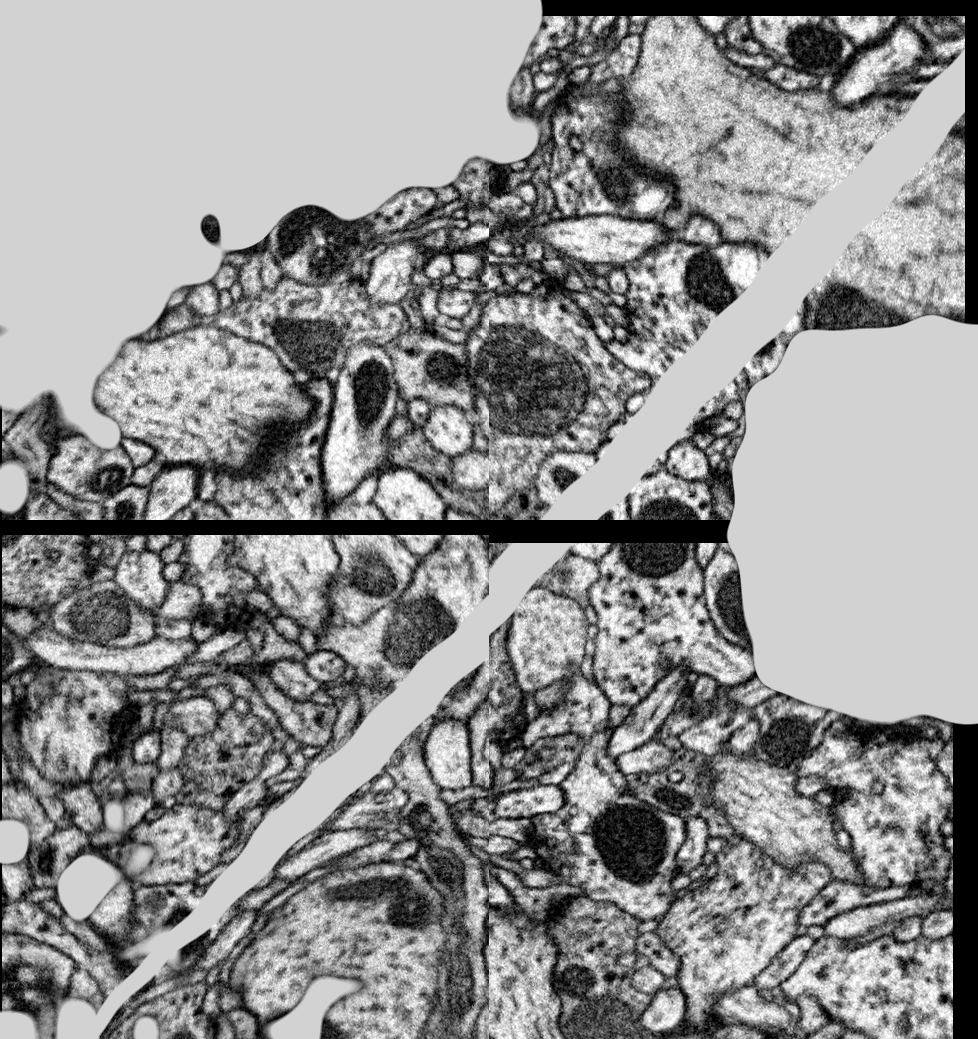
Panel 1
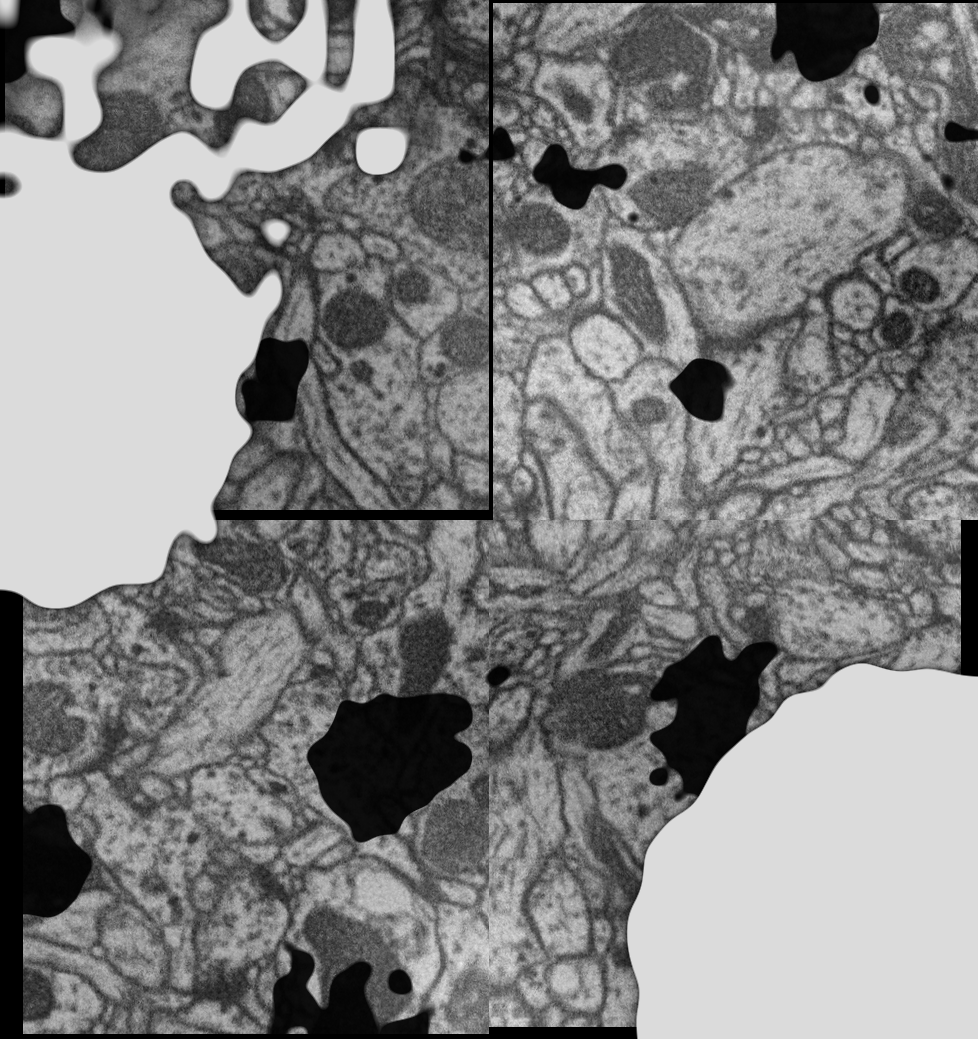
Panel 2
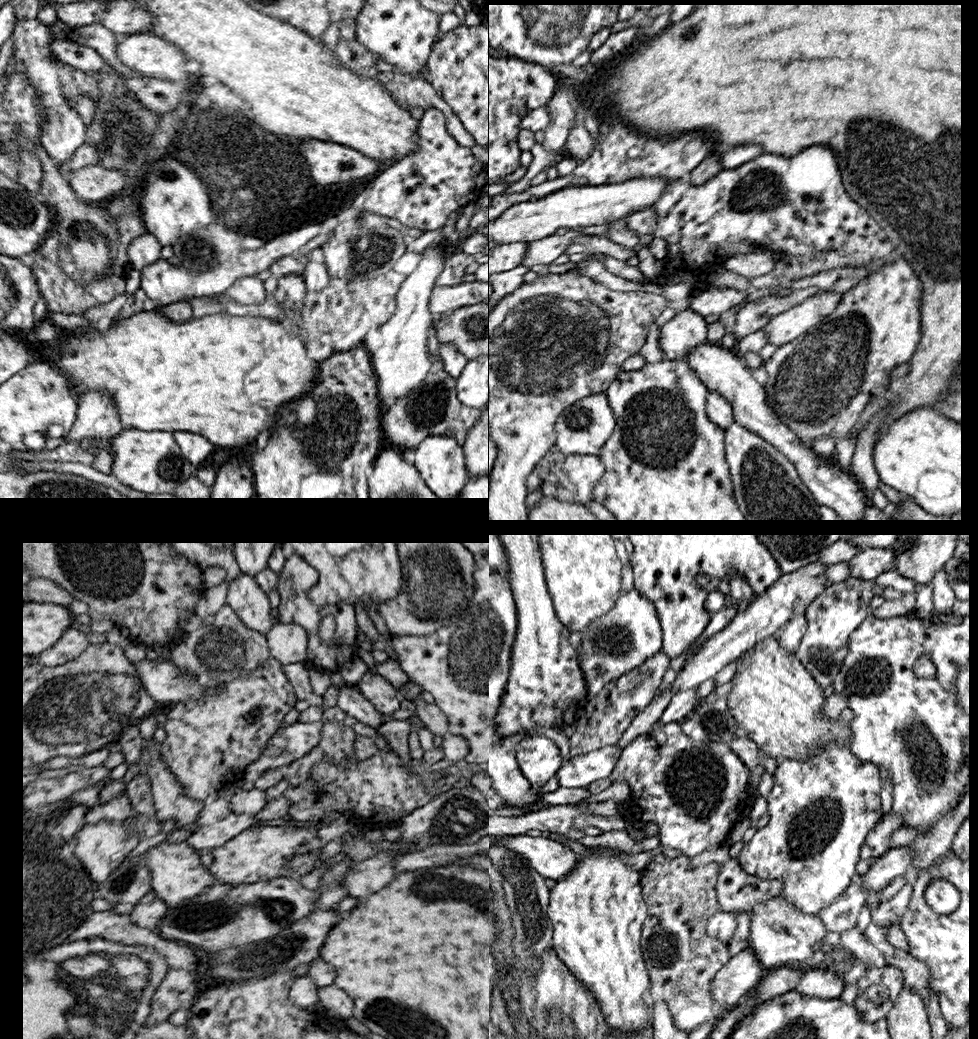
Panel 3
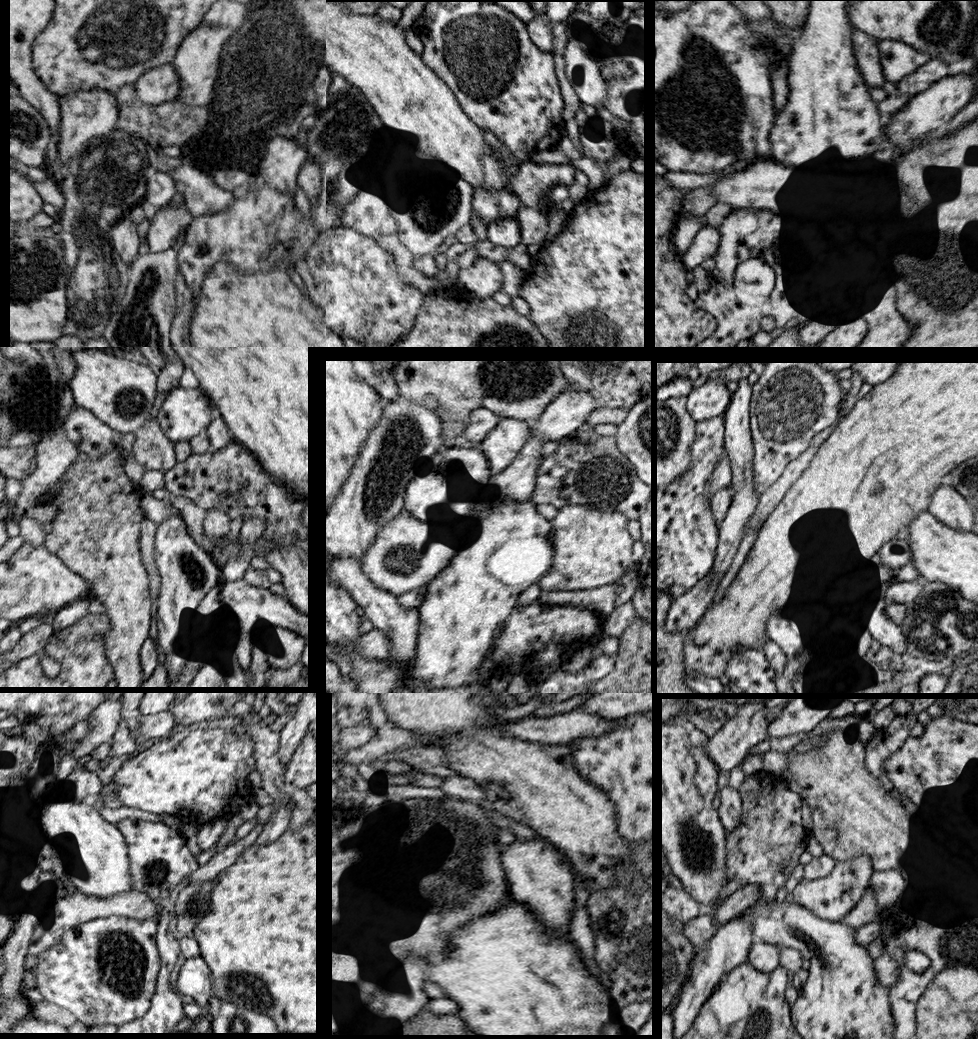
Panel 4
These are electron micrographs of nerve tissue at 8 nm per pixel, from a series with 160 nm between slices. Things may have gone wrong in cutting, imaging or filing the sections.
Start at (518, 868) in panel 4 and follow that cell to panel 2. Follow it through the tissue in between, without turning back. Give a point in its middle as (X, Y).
(507, 711)

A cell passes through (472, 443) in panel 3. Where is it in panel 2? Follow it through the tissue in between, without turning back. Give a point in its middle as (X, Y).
(518, 297)

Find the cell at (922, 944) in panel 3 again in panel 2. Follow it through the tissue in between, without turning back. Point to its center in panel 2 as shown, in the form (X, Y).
(175, 839)

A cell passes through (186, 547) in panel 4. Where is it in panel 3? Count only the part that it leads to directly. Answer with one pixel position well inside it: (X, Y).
(249, 601)

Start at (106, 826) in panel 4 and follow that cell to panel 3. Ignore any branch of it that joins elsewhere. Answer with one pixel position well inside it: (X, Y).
(178, 874)

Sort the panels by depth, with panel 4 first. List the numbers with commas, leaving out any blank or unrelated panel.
4, 2, 1, 3

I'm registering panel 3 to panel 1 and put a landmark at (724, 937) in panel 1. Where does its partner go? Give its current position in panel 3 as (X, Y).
(790, 877)

